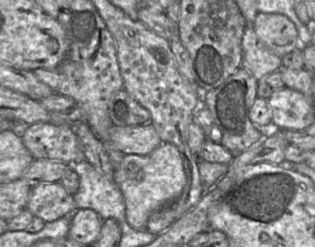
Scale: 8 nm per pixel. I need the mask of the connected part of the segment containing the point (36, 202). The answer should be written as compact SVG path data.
M60 182L42 183L31 188L27 209L45 222L55 221L77 210L74 196Z

